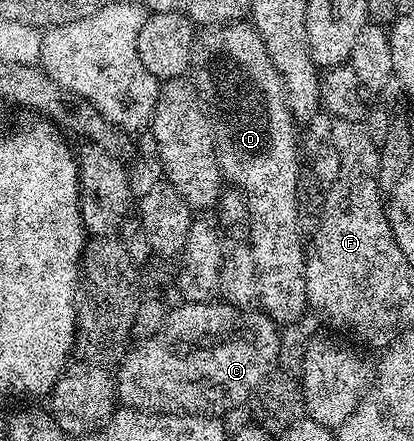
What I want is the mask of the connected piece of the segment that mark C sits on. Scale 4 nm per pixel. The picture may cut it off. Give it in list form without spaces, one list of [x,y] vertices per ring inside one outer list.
[[[223,300],[211,302],[184,302],[167,311],[165,322],[158,332],[144,341],[137,341],[129,349],[128,353],[120,359],[118,369],[115,371],[116,396],[117,399],[129,410],[149,410],[155,414],[203,414],[205,416],[224,416],[227,410],[236,410],[240,405],[251,399],[252,393],[262,384],[262,380],[277,369],[278,344],[280,343],[280,330],[275,322],[267,314],[256,308],[243,310],[232,306]]]

